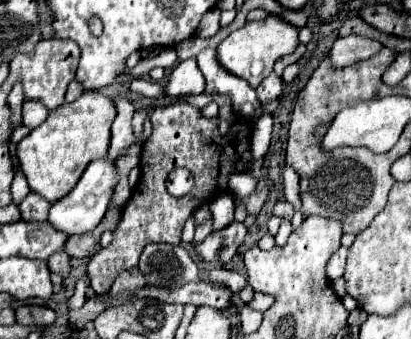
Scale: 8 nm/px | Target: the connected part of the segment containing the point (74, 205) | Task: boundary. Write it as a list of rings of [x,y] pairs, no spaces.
[[[107,157],[91,161],[89,167],[85,169],[83,177],[75,185],[75,189],[69,195],[65,195],[61,201],[51,205],[49,223],[53,223],[55,229],[59,229],[67,235],[83,235],[83,233],[93,231],[107,211],[117,183],[119,183],[119,173],[117,173],[117,165],[113,161],[109,161]]]

